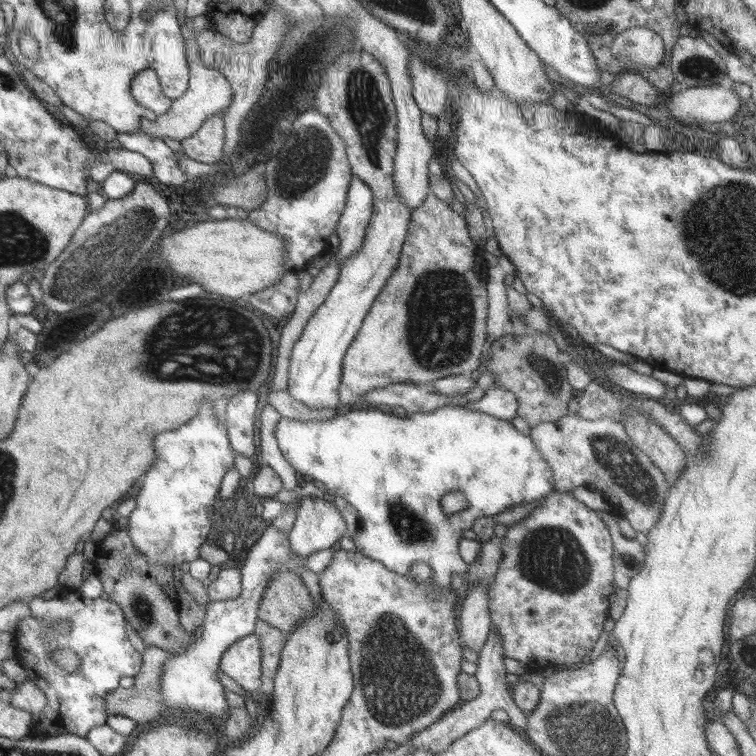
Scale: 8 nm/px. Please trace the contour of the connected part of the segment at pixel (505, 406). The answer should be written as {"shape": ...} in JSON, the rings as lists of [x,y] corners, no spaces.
{"shape":[[[491,386],[489,390],[485,390],[483,398],[463,404],[463,408],[465,410],[477,410],[481,414],[489,414],[489,416],[499,418],[499,420],[513,420],[517,416],[519,406],[517,406],[511,392],[505,392],[503,388]]]}

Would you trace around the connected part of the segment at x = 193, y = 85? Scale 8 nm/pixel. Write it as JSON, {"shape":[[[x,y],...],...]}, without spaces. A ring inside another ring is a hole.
{"shape":[[[191,46],[187,48],[187,68],[189,68],[189,88],[183,96],[179,96],[179,100],[173,100],[171,102],[171,108],[161,114],[161,116],[155,116],[153,122],[149,120],[141,120],[139,122],[139,134],[145,134],[145,136],[151,136],[151,138],[169,138],[171,142],[183,142],[185,138],[191,138],[199,126],[209,118],[209,116],[215,116],[217,112],[221,112],[223,108],[229,108],[231,104],[231,98],[233,98],[233,92],[229,88],[229,82],[227,78],[219,72],[219,70],[213,70],[213,68],[207,68],[203,62],[201,62],[201,56],[199,56],[199,50],[197,46]]]}

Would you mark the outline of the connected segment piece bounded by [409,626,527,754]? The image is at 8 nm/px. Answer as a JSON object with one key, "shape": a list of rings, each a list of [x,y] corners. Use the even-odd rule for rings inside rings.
{"shape":[[[491,626],[489,636],[487,636],[487,642],[483,644],[483,648],[481,648],[479,654],[477,654],[477,672],[473,674],[473,678],[475,678],[475,680],[479,682],[479,686],[481,686],[479,696],[477,696],[475,700],[471,700],[471,702],[465,702],[463,706],[455,706],[453,710],[445,712],[437,722],[433,722],[433,724],[429,724],[427,728],[415,732],[415,734],[411,736],[411,740],[409,740],[411,746],[413,746],[415,750],[429,750],[429,752],[433,752],[433,754],[441,754],[441,752],[445,752],[455,740],[459,740],[461,736],[465,736],[467,732],[479,728],[485,720],[489,720],[493,710],[505,710],[507,716],[509,716],[509,722],[507,722],[507,724],[509,724],[513,730],[523,732],[523,730],[525,730],[525,722],[527,722],[527,714],[513,702],[509,684],[505,682],[505,674],[507,674],[507,672],[505,672],[505,668],[503,668],[503,658],[505,658],[505,656],[503,656],[503,650],[501,650],[501,638],[499,638],[497,630]]]}

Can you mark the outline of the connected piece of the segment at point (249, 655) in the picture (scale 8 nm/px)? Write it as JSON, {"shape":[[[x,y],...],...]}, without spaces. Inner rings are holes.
{"shape":[[[257,636],[237,640],[223,652],[219,660],[219,670],[227,678],[235,680],[249,694],[261,690],[263,686],[261,668],[263,668],[263,650],[259,646]]]}

